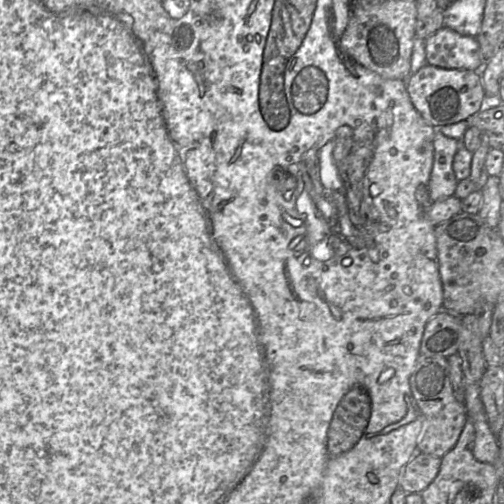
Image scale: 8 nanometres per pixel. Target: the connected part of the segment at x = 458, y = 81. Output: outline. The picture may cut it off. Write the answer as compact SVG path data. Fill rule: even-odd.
M427 64L407 79L410 99L421 116L432 126L440 127L464 121L483 108L485 90L476 71L444 69Z

